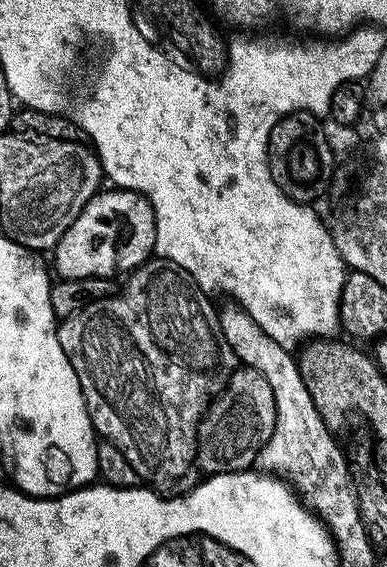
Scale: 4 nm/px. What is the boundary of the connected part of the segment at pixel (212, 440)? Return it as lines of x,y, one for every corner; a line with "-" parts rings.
245,366
235,367
226,387
213,399
198,425
198,449
193,464
210,468
206,476
218,472
240,472
249,469
258,459
258,452
268,442
276,426
276,398
268,378
260,370

